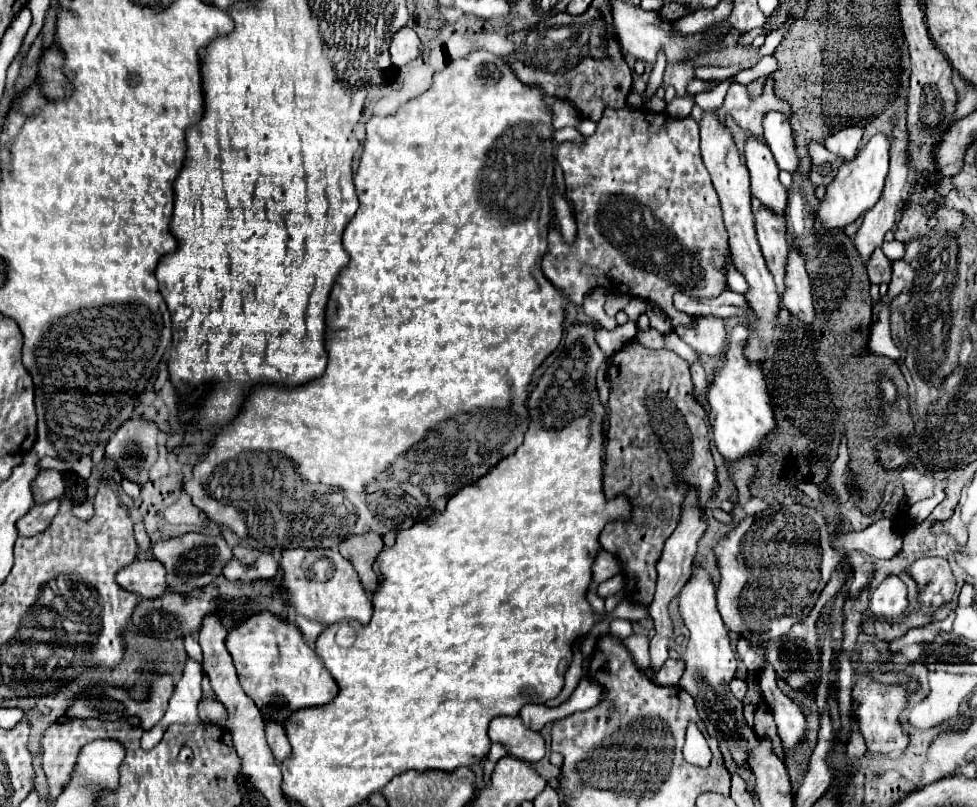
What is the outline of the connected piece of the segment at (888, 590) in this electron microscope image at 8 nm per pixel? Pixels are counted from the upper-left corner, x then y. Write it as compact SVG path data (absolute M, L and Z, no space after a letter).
M891 574L887 576L877 590L871 596L871 604L869 604L869 612L873 618L879 620L895 620L897 616L905 616L909 608L909 600L907 600L907 586L905 582Z

